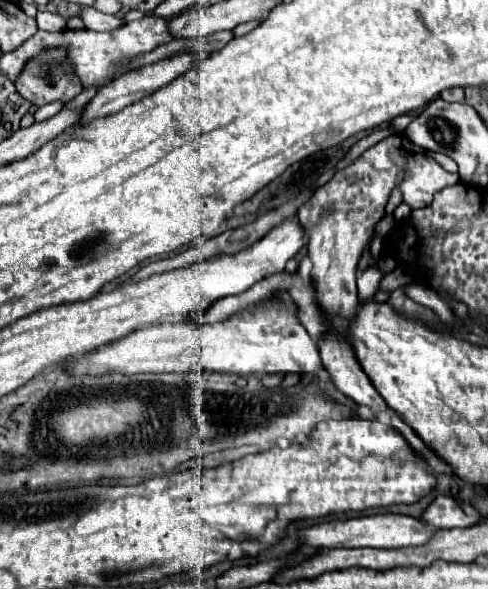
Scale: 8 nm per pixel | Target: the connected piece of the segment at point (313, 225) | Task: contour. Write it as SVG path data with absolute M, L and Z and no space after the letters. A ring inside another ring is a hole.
M392 134L368 148L352 166L336 172L322 188L318 188L308 202L298 208L298 220L308 234L308 252L314 264L310 276L318 290L318 300L324 310L336 318L332 322L344 328L348 318L356 314L358 288L356 272L362 252L376 234L376 224L384 218L384 208L394 188L400 188L402 200L410 208L424 208L432 204L432 196L448 186L460 182L458 174L446 172L428 150L412 144L404 134Z

